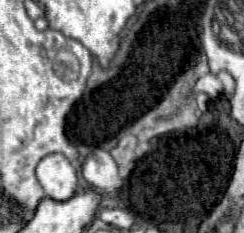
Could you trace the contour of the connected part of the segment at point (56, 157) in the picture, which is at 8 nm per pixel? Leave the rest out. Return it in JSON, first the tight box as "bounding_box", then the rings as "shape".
{"bounding_box":[36,153,78,201],"shape":[[[62,153],[46,155],[36,167],[36,177],[46,191],[46,197],[62,201],[70,199],[76,193],[78,185],[76,167]]]}

